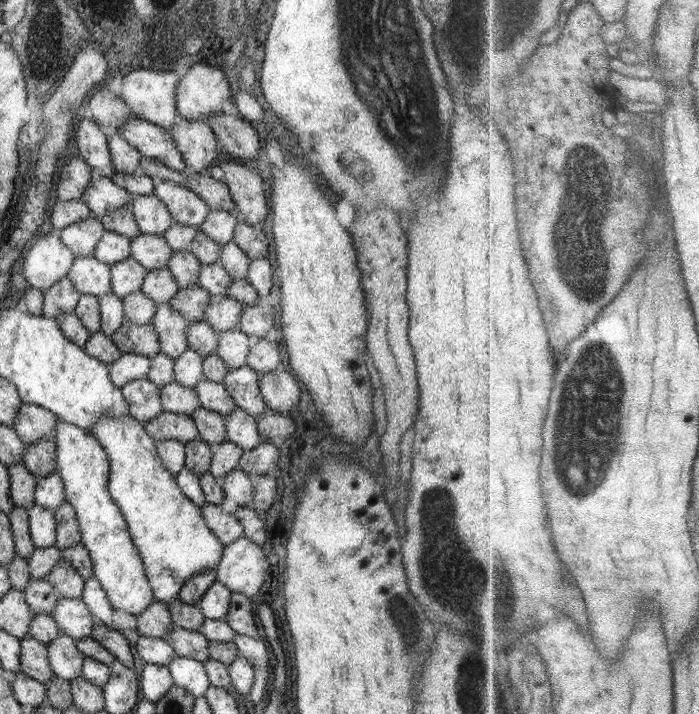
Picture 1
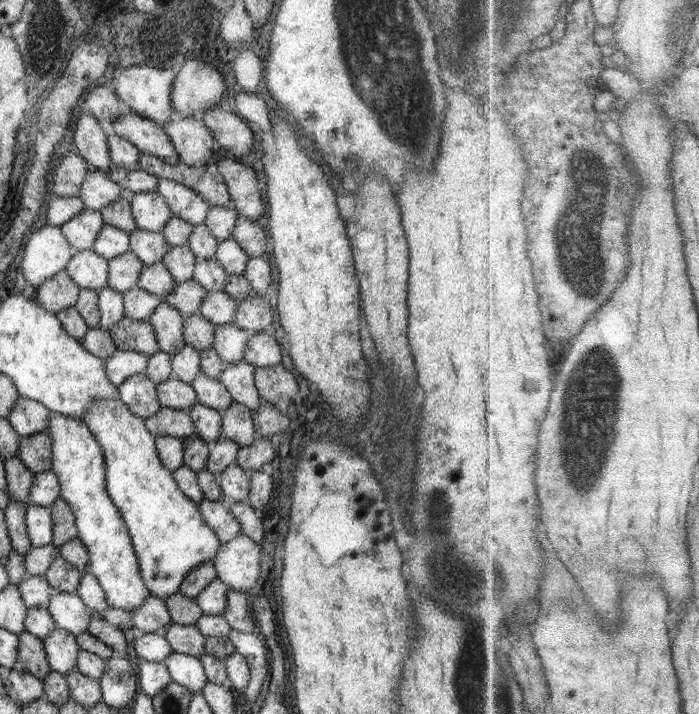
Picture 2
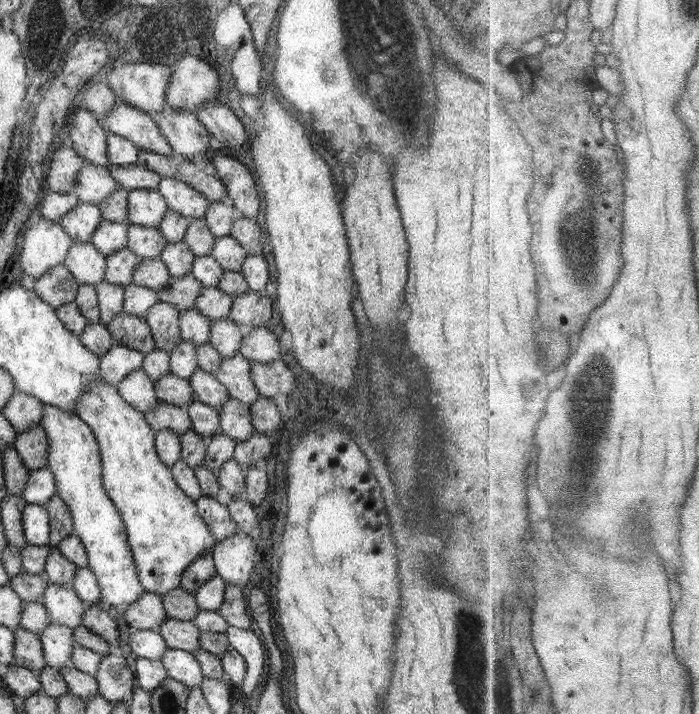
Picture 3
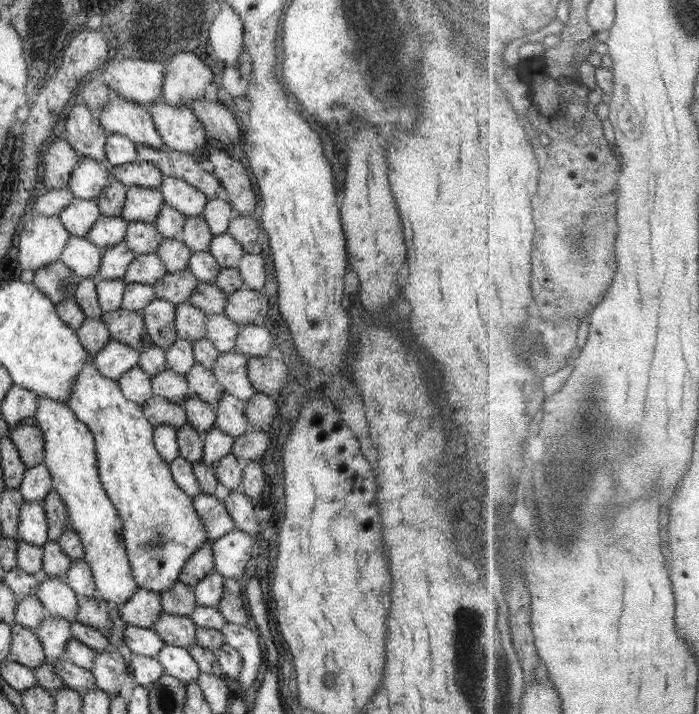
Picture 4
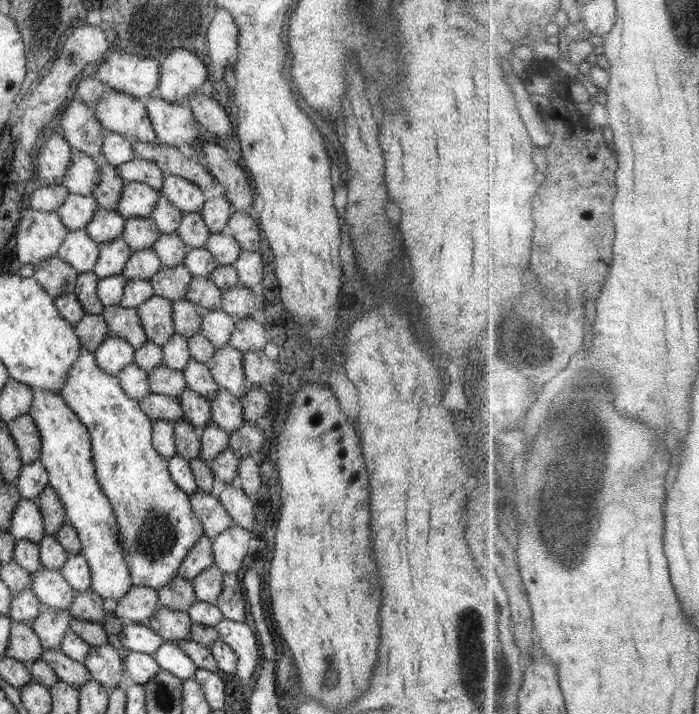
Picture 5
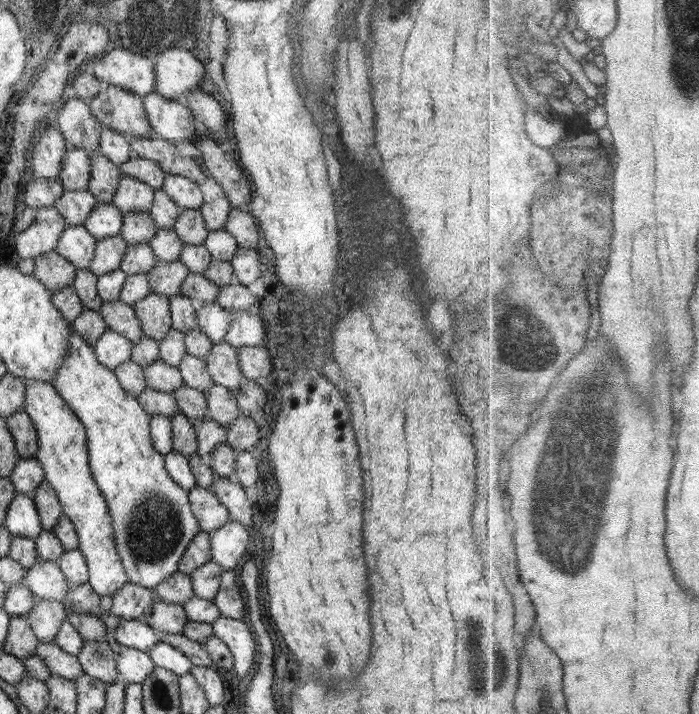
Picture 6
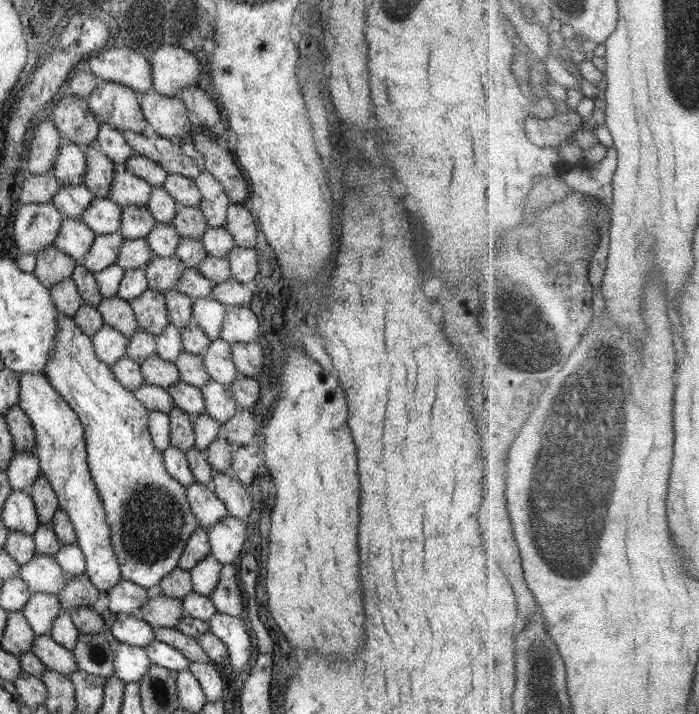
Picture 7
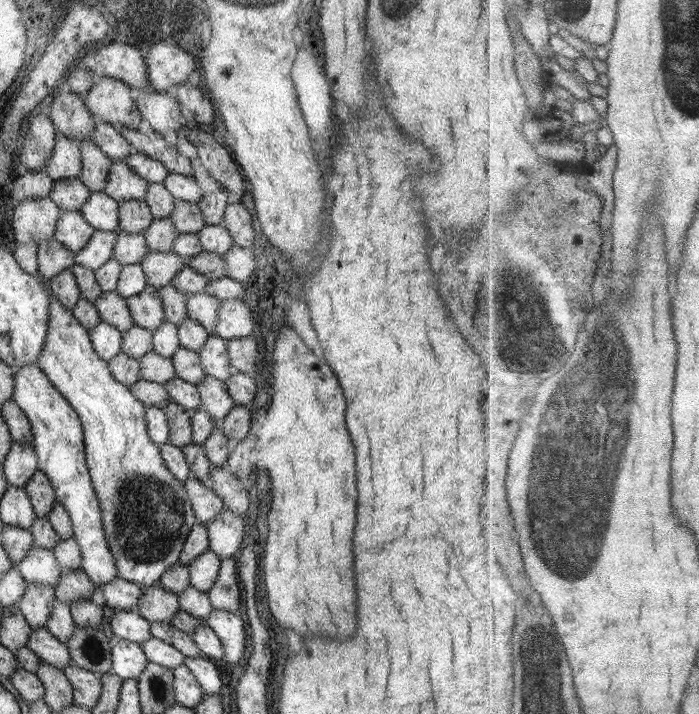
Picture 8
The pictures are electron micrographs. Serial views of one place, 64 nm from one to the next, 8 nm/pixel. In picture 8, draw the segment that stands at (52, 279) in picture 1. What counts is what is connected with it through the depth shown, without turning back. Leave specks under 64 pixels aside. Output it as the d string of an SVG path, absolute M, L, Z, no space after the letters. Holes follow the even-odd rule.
M49 196L18 201L12 210L15 242L38 244L53 238L61 211Z

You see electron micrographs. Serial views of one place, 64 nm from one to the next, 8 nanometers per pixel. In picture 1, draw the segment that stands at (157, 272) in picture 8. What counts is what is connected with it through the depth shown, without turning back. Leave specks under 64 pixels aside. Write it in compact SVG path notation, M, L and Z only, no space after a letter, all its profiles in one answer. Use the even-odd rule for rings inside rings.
M198 285L178 289L170 299L171 307L178 311L189 323L206 318L206 305L210 303L211 294Z

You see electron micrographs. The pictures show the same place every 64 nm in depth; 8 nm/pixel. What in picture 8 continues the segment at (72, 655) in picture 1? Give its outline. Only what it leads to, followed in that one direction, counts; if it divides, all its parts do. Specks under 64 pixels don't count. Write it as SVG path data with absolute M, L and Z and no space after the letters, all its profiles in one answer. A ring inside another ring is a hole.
M27 584L17 607L22 611L30 628L38 629L46 627L46 621L50 619L50 611L54 609L56 600L55 591L51 586Z

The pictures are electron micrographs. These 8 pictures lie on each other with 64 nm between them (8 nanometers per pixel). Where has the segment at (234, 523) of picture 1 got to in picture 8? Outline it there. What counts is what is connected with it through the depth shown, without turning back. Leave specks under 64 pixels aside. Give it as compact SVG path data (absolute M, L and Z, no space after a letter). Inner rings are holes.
M188 478L183 486L195 513L197 523L208 523L215 520L226 507L223 500L211 489L207 482Z

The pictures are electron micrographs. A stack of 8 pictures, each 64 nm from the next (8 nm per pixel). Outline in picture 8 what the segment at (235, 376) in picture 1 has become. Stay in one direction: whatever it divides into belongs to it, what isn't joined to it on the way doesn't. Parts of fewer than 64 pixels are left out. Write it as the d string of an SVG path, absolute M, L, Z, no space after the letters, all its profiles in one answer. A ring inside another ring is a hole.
M209 335L206 343L197 353L207 375L224 382L230 379L230 371L233 367L230 364L226 341L223 338Z

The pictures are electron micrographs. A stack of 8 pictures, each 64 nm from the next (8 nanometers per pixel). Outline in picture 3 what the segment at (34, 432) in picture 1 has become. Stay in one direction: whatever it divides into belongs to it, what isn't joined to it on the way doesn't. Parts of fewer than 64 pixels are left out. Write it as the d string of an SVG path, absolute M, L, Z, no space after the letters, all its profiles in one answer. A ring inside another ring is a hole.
M14 391L4 409L1 410L12 428L19 433L32 429L34 425L42 424L42 413L44 404L32 395L24 392Z

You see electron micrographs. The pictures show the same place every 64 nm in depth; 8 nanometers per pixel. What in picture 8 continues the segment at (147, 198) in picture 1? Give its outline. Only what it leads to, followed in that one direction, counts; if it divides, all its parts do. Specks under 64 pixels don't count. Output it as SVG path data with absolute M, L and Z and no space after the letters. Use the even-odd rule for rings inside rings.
M123 160L112 161L108 169L108 181L104 185L104 192L117 201L128 199L144 201L148 183Z

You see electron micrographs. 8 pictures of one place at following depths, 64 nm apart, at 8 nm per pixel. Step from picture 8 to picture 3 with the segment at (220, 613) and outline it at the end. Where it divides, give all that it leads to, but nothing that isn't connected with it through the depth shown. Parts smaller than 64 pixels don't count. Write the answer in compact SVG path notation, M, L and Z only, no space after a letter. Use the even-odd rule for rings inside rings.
M228 625L224 632L232 649L236 649L246 662L246 675L242 679L242 692L248 697L256 690L256 686L262 682L264 674L264 646L263 641L256 636L252 629L244 630Z

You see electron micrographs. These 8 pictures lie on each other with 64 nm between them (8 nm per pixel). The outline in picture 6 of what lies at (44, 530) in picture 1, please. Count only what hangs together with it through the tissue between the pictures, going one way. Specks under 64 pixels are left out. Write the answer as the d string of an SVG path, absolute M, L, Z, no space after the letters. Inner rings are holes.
M14 493L5 515L4 526L14 536L34 539L38 536L43 528L32 496Z

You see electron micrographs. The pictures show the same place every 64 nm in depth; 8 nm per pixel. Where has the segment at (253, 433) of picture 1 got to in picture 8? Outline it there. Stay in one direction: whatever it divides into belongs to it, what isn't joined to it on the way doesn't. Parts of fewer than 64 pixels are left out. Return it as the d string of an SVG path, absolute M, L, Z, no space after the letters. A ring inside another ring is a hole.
M206 375L202 382L198 383L197 389L202 402L200 409L208 412L214 420L222 420L236 405L226 383L210 375Z

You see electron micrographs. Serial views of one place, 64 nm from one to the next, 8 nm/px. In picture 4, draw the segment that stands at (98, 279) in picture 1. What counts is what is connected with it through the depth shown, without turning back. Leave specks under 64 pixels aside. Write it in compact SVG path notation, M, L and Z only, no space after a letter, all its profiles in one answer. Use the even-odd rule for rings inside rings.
M70 235L59 261L81 279L96 279L102 253L103 250L92 244L87 237Z

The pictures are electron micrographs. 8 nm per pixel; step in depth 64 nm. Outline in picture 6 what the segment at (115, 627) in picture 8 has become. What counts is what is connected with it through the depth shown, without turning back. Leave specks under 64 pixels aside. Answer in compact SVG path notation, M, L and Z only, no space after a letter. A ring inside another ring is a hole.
M122 619L114 630L114 638L124 646L140 651L150 651L154 645L160 643L157 631L139 619Z

